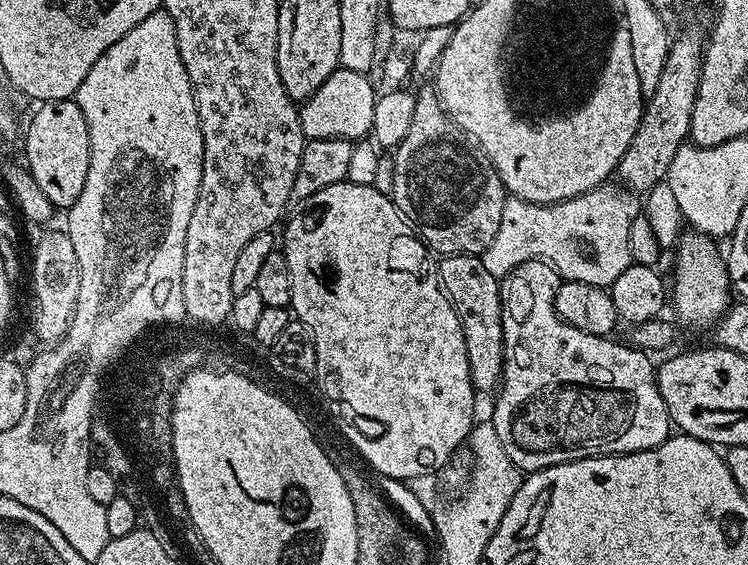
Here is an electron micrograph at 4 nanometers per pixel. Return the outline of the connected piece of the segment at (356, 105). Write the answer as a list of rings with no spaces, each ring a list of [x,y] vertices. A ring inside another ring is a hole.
[[[337,68],[318,90],[314,90],[309,100],[299,105],[305,141],[338,138],[357,142],[365,139],[372,131],[377,97],[377,89],[365,73]]]

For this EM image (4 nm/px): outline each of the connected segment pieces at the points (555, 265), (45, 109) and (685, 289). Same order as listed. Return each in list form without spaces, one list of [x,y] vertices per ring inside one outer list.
[[[613,184],[591,188],[586,194],[557,204],[505,199],[498,234],[494,234],[494,242],[486,246],[482,257],[486,270],[503,278],[510,270],[522,266],[522,262],[541,260],[560,275],[561,281],[586,282],[611,289],[614,278],[633,264],[630,230],[638,218],[637,197],[629,189]]]
[[[75,99],[46,100],[32,116],[28,133],[24,136],[24,158],[28,173],[56,210],[67,210],[78,202],[82,186],[86,186],[86,174],[90,170],[90,134],[86,126],[86,114]]]
[[[688,230],[675,245],[676,273],[670,276],[670,304],[677,316],[692,326],[713,325],[730,306],[730,285],[728,265],[725,257],[716,249],[717,241],[698,231]]]

